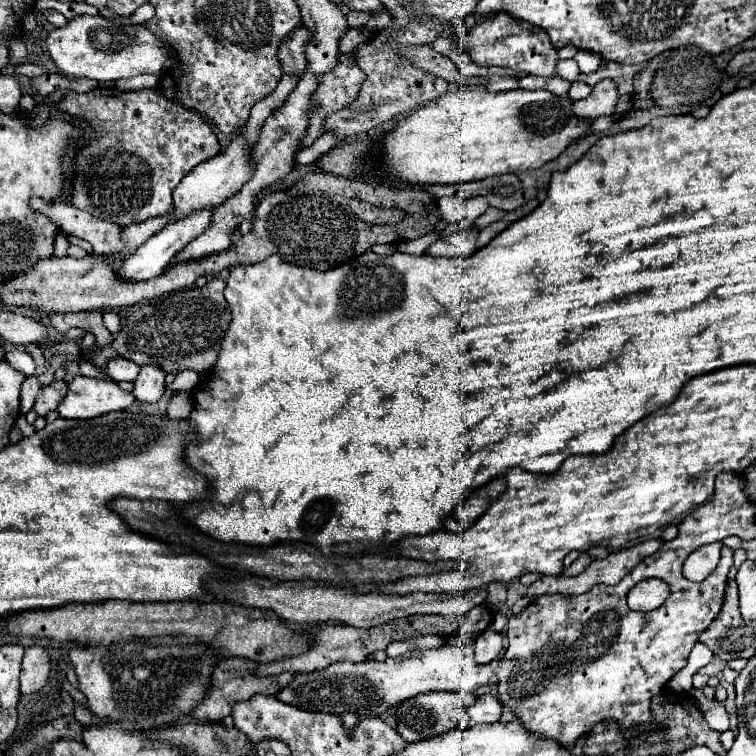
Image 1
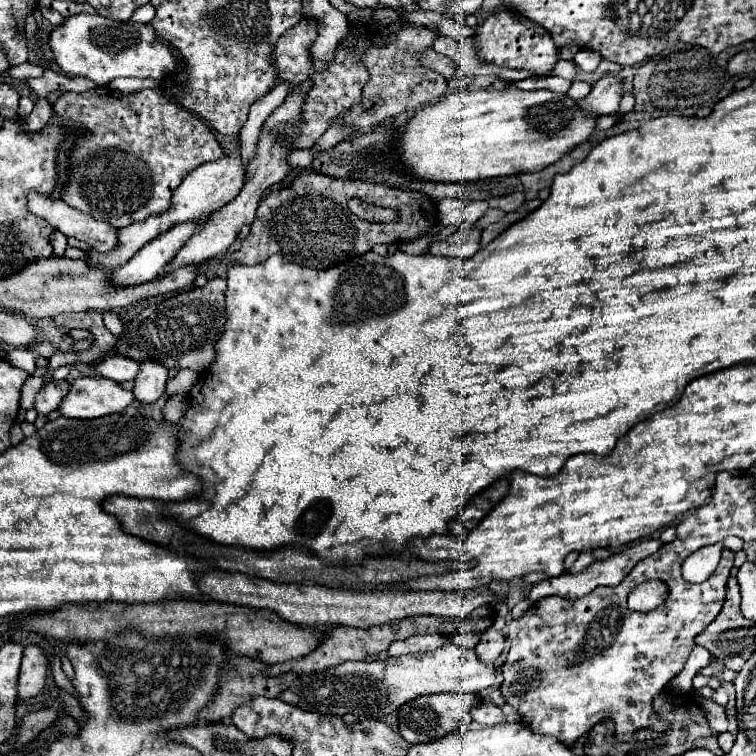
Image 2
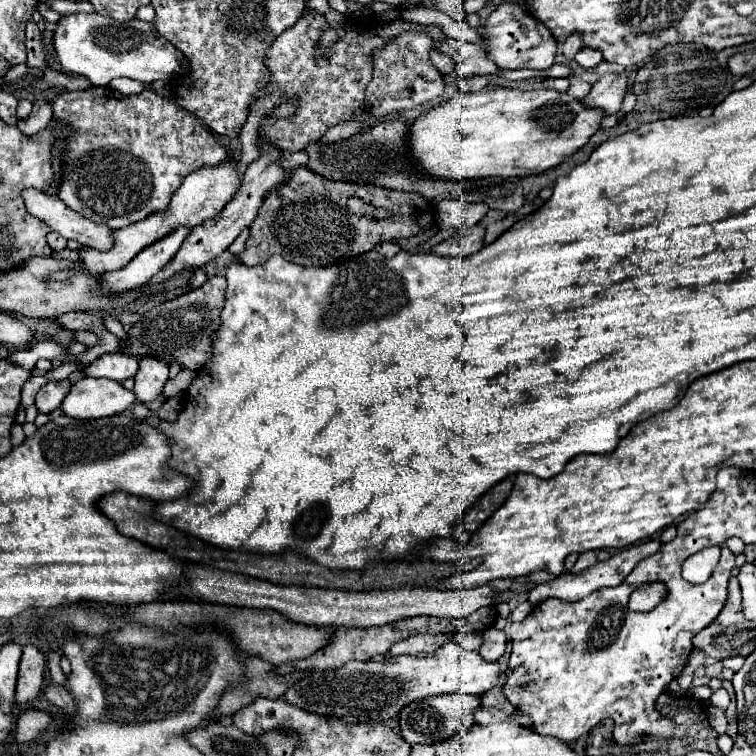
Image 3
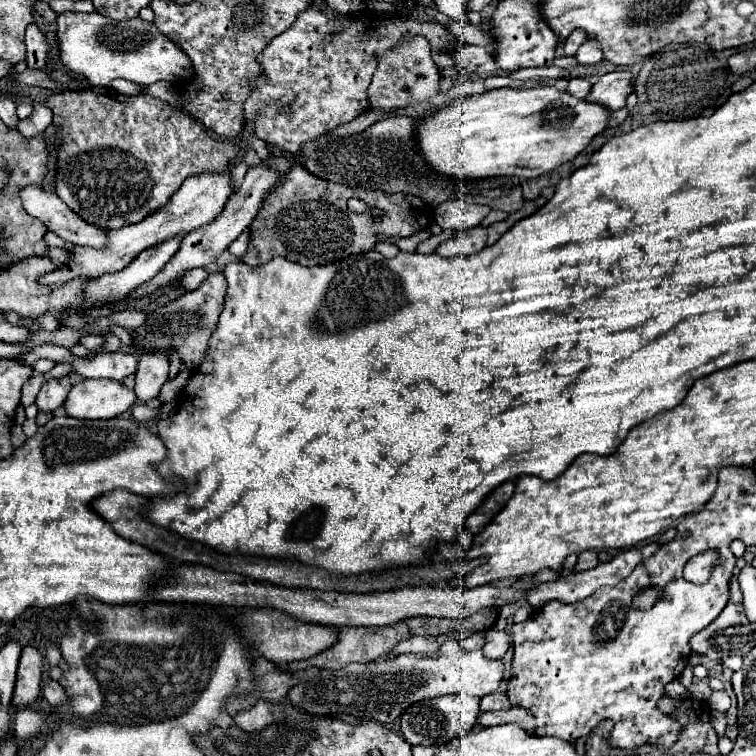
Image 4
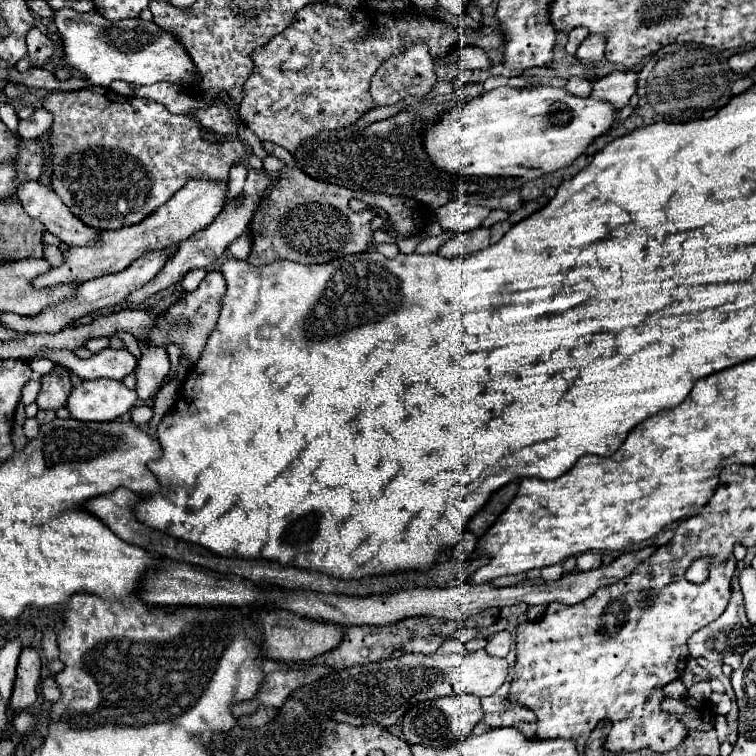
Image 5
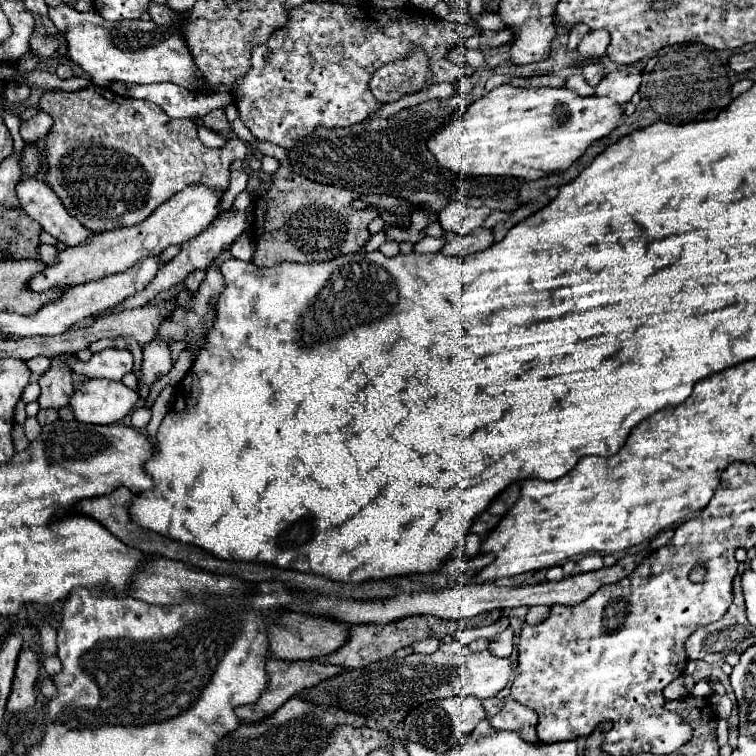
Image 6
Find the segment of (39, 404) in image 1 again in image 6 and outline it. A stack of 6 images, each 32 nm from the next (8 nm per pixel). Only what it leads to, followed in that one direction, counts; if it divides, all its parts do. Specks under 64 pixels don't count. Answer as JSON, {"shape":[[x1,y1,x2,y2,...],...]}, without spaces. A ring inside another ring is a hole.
{"shape":[[64,356,52,358,50,368,40,376,42,394,38,398,40,408,64,408,74,392,72,370,68,368]]}

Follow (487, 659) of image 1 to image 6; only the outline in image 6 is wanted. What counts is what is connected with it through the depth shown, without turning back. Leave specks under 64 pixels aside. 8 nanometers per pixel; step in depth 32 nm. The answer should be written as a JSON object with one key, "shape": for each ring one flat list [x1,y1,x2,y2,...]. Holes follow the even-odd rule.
{"shape":[[506,628,502,634,498,634,488,648,494,656,510,656,514,650,514,630]]}

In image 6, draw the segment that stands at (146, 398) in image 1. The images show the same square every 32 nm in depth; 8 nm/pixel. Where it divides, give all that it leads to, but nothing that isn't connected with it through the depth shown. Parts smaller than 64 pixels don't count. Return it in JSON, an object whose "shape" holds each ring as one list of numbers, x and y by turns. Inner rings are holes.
{"shape":[[152,340,144,346,144,362,142,362,142,384,138,386,140,398,146,398,156,378,168,374,172,368,172,356,170,356,170,344,164,344,164,340]]}

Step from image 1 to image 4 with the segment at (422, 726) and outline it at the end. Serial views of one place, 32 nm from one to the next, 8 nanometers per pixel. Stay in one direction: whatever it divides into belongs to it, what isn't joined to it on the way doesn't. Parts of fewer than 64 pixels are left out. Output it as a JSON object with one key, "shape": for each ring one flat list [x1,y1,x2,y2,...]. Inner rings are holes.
{"shape":[[452,694,452,696,440,696,424,702,412,704,400,718,402,736,408,744,448,744,454,738,460,738,468,734,476,724,480,716,480,698,476,696,464,696,464,694]]}

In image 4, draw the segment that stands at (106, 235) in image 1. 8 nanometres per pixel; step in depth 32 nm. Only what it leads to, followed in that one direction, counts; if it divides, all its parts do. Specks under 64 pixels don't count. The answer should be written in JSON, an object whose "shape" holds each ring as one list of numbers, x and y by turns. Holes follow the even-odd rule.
{"shape":[[28,184,20,190,20,198,24,210,30,216,38,218,46,228,50,228,50,232,58,234,62,240,92,248,102,248,106,244,104,228,84,222,54,192,46,190,44,186]]}

